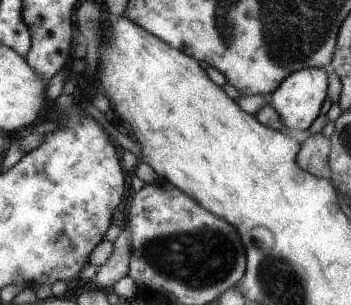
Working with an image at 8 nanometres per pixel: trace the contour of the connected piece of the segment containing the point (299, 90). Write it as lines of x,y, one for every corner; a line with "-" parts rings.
302,68
287,75
276,91
268,95
268,103
278,112
282,125
290,133
305,133
305,129
319,116
326,97
327,71
324,68

